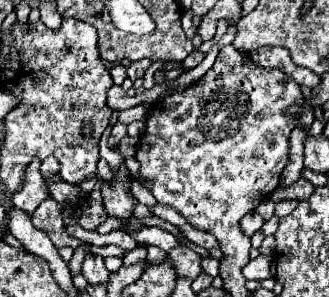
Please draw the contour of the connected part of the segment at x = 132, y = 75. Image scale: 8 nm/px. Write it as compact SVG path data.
M138 61L138 63L130 63L128 65L128 69L126 69L126 75L128 75L128 79L132 79L132 81L136 81L136 79L140 79L142 75L144 75L144 71L150 67L150 61Z

